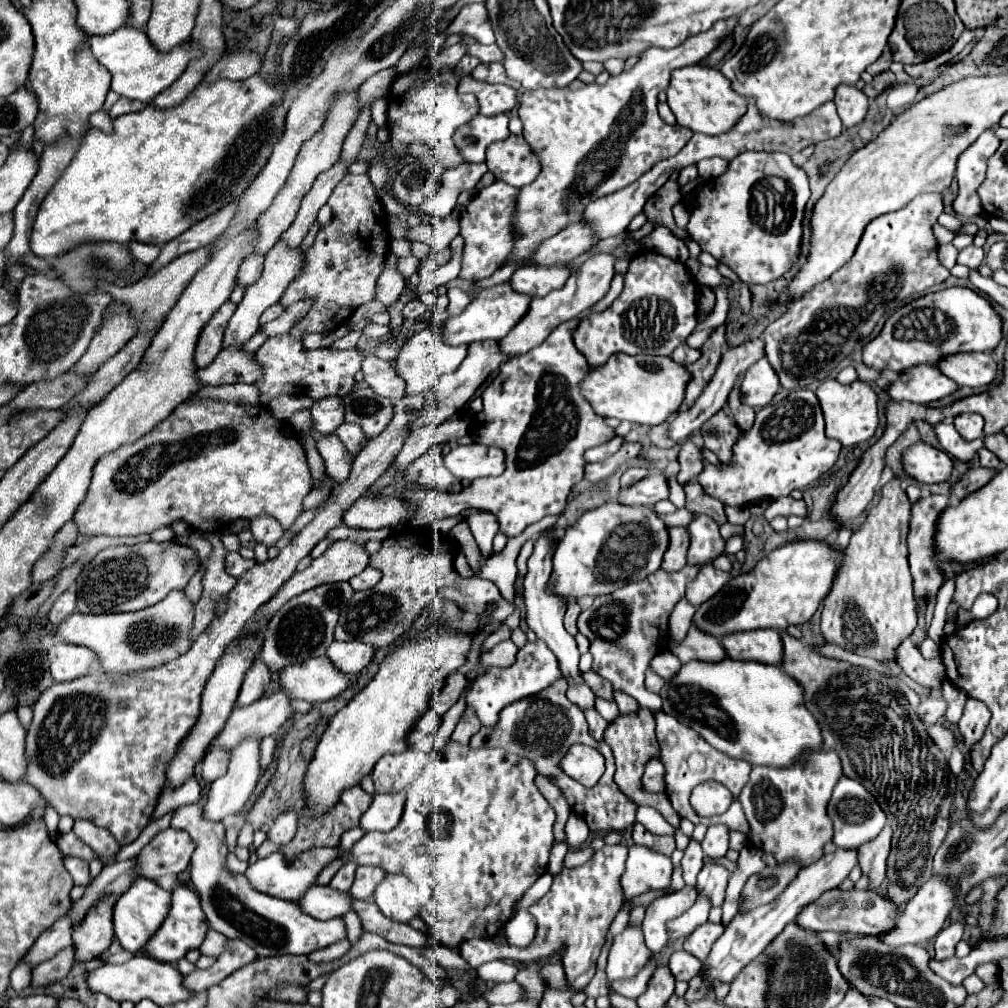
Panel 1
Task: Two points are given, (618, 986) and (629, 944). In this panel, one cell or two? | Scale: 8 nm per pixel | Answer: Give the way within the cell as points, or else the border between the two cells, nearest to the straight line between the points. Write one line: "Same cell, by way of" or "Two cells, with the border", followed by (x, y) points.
Two cells, with the border (611, 986), (615, 980), (632, 978), (633, 976), (636, 976), (646, 965), (648, 965), (648, 963), (650, 963), (650, 959), (653, 958)

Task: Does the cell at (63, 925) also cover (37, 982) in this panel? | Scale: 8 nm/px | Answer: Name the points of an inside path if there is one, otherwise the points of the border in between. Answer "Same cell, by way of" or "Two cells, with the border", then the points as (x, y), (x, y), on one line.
Two cells, with the border (33, 969), (39, 966), (39, 964), (53, 959), (53, 956), (63, 950), (63, 948), (73, 945)

